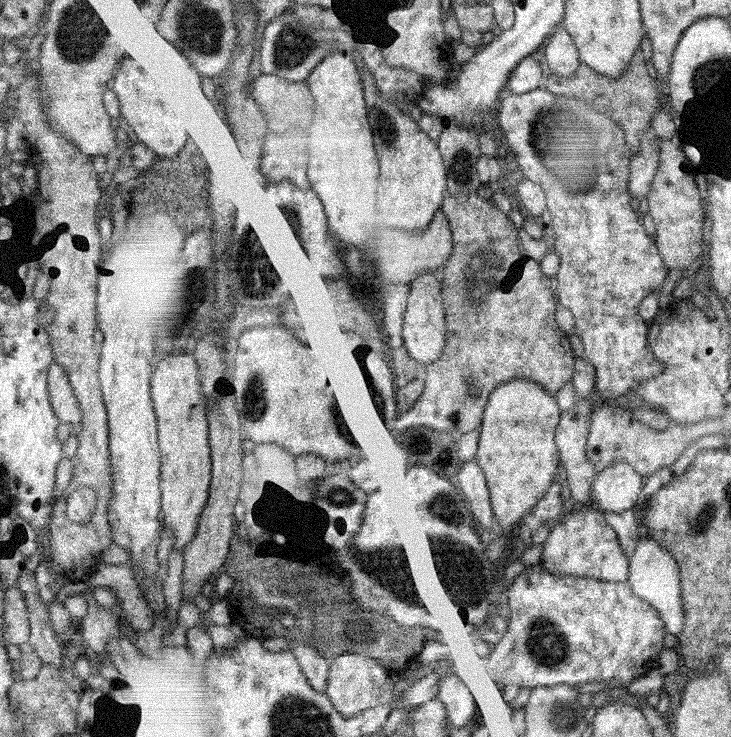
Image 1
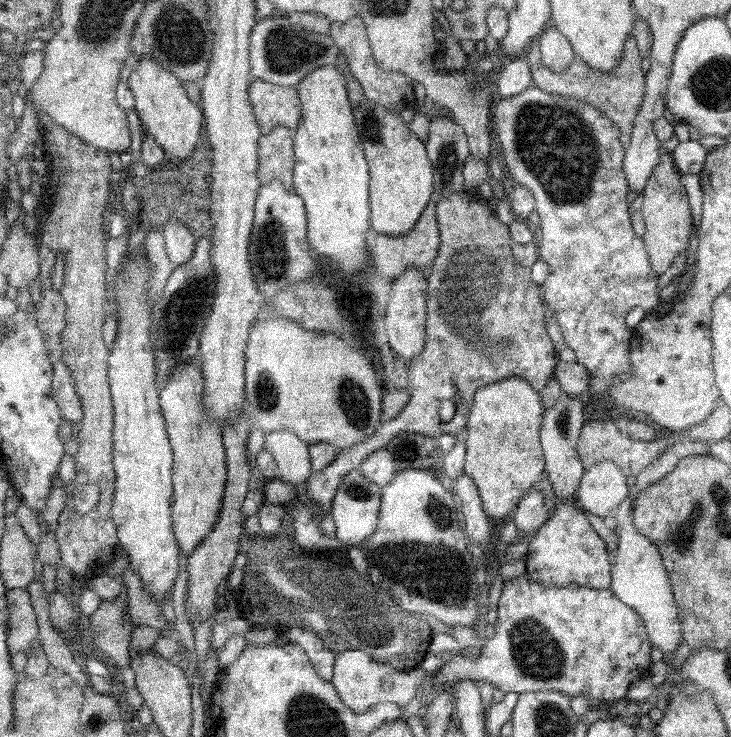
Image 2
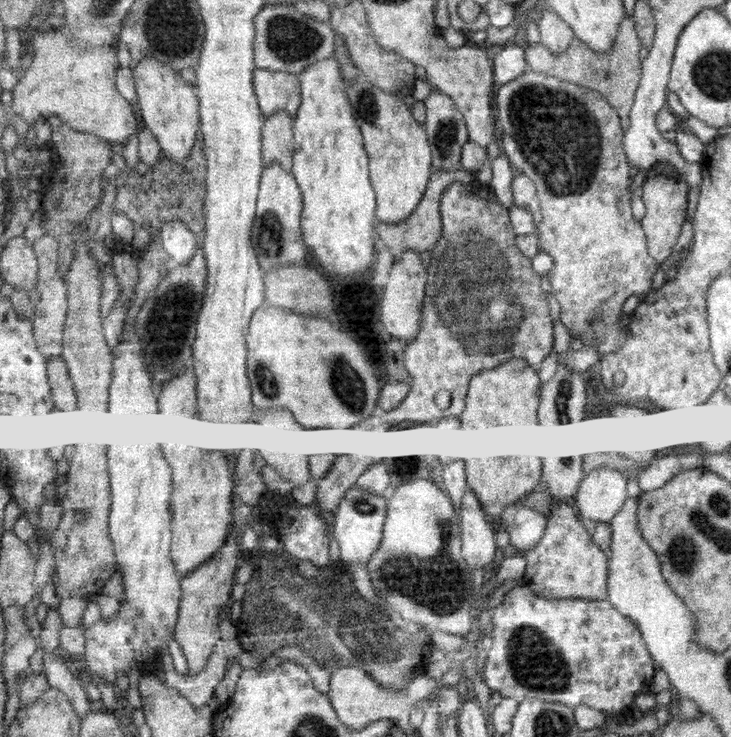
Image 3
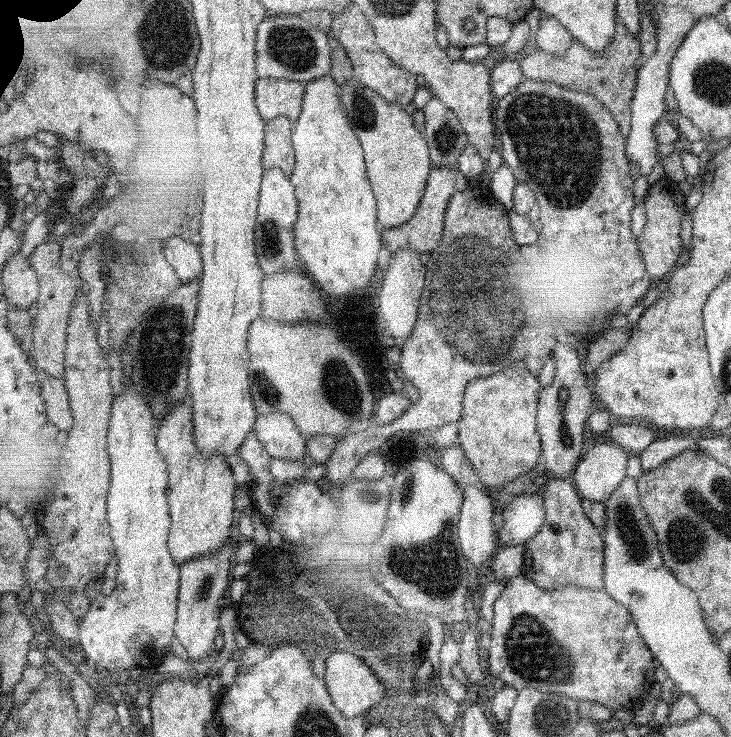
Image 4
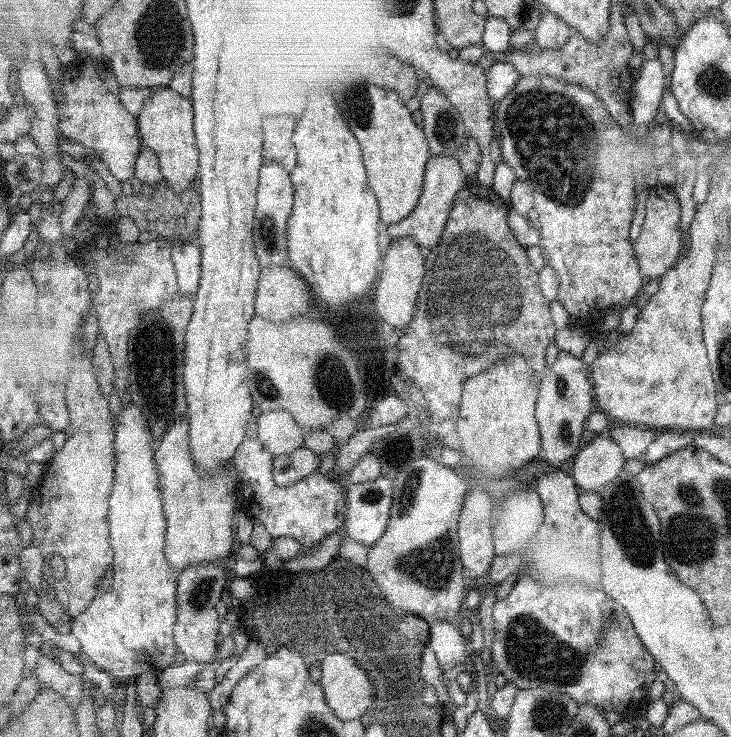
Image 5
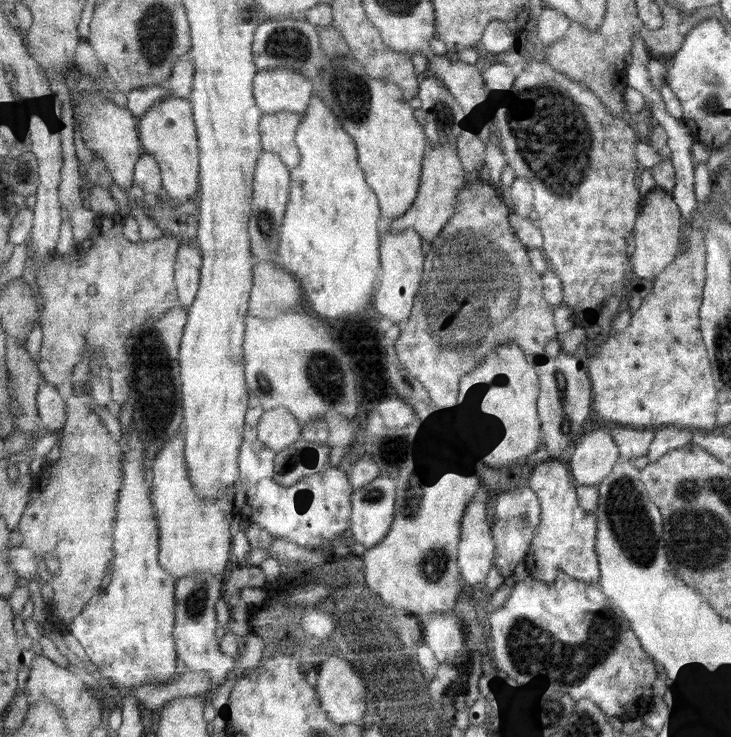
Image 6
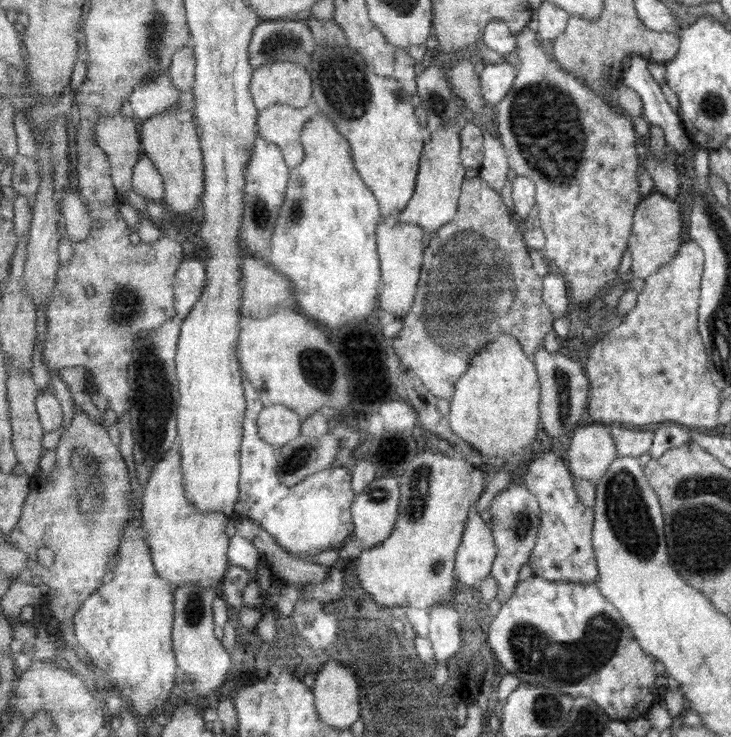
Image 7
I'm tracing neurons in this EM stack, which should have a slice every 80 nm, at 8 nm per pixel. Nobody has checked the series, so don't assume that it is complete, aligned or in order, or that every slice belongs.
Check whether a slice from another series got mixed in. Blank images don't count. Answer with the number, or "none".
none

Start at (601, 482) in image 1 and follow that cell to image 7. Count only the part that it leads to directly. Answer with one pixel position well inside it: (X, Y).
(589, 453)

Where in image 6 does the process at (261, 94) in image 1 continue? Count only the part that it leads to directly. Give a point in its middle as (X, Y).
(276, 91)

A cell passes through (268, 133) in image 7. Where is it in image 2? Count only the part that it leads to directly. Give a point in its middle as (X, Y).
(277, 154)

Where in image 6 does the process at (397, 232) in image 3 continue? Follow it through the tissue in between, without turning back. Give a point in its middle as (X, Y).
(443, 177)

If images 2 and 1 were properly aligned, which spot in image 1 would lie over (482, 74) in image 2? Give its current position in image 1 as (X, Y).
(490, 69)

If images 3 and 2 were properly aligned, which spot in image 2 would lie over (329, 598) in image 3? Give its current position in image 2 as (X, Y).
(329, 583)

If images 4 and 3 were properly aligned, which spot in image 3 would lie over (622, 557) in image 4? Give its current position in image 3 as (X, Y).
(622, 569)

